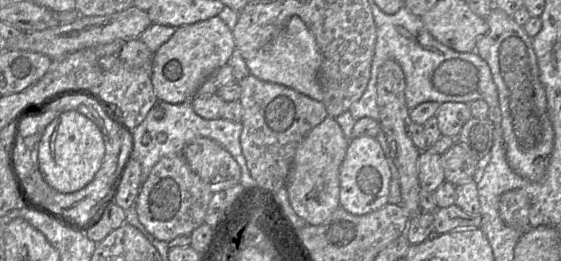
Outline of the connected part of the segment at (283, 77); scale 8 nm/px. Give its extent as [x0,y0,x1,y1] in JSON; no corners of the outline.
[246,16,323,101]

